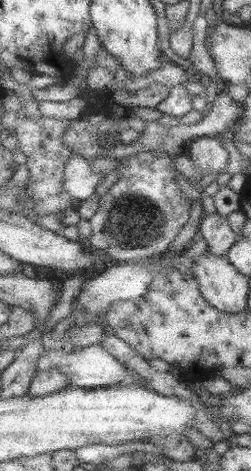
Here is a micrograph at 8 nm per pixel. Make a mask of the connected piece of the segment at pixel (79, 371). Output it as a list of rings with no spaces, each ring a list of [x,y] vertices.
[[[101,343],[83,349],[74,348],[70,351],[62,348],[59,344],[55,344],[53,348],[45,350],[37,362],[38,371],[50,370],[51,368],[59,368],[61,373],[70,379],[70,386],[76,388],[94,390],[125,384],[130,379],[122,362],[111,351],[106,350]]]

